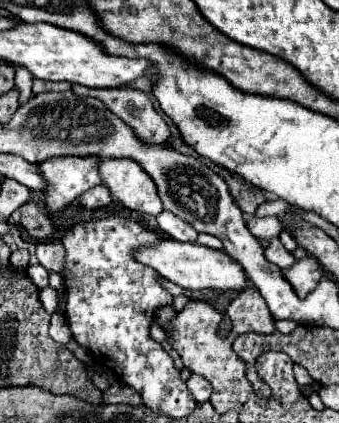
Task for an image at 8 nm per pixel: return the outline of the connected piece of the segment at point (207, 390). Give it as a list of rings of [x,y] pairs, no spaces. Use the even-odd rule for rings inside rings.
[[[191,375],[189,379],[187,379],[187,387],[189,387],[189,391],[191,391],[191,395],[199,401],[199,403],[203,403],[203,401],[207,401],[209,397],[211,397],[211,393],[213,393],[213,387],[211,387],[211,383],[205,379],[205,377],[201,377],[201,375]]]

